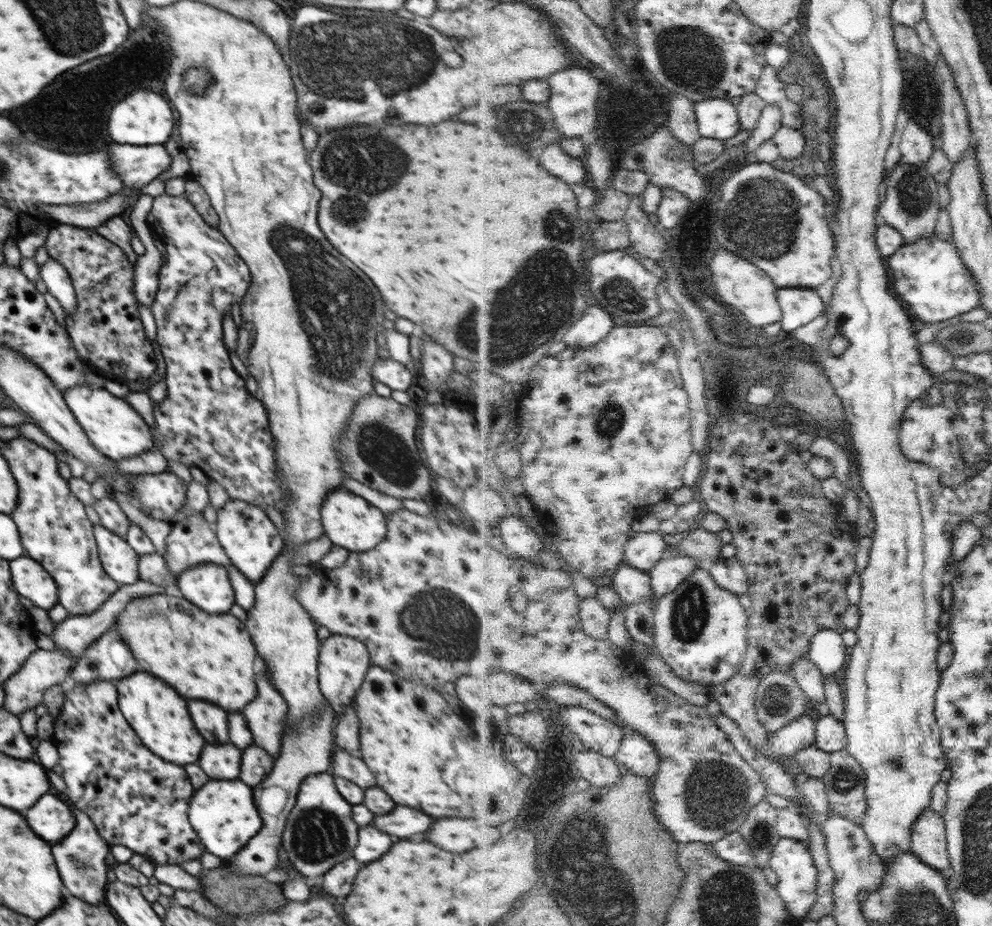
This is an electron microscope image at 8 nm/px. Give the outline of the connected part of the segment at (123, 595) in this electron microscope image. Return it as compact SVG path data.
M137 580L134 584L120 585L119 589L96 612L80 616L69 616L65 621L56 624L55 631L53 632L55 646L63 650L63 652L67 652L69 656L74 656L76 660L79 659L95 640L98 640L106 631L112 628L115 616L118 616L118 613L129 600L158 593L172 593L172 588L158 586L153 582L142 580Z

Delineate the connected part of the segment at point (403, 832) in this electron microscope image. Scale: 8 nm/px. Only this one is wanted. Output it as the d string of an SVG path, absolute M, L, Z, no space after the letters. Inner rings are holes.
M396 806L390 814L374 818L374 826L378 830L396 838L410 838L414 834L424 834L432 826L432 822L434 818L408 806Z

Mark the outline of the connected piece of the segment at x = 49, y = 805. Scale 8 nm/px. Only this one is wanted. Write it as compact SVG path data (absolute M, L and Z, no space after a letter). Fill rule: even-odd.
M46 793L28 812L26 820L30 828L46 842L58 842L71 833L76 817L68 803L52 793Z

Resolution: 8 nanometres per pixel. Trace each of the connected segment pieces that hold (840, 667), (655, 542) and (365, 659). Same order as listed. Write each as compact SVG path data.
M826 628L814 637L810 657L826 676L842 675L849 662L846 646L841 632Z
M660 531L636 533L627 546L625 562L640 570L652 572L669 549L671 547Z
M331 634L322 640L317 658L317 669L319 689L328 704L335 709L339 709L342 705L351 705L371 665L369 650L363 642L343 634Z

